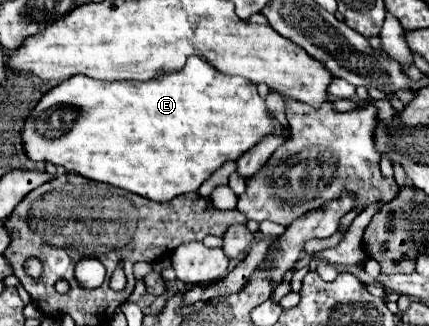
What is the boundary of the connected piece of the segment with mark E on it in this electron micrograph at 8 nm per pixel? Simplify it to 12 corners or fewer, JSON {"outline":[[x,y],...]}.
{"outline":[[199,57],[151,81],[75,75],[29,159],[141,197],[195,193],[289,129]]}

